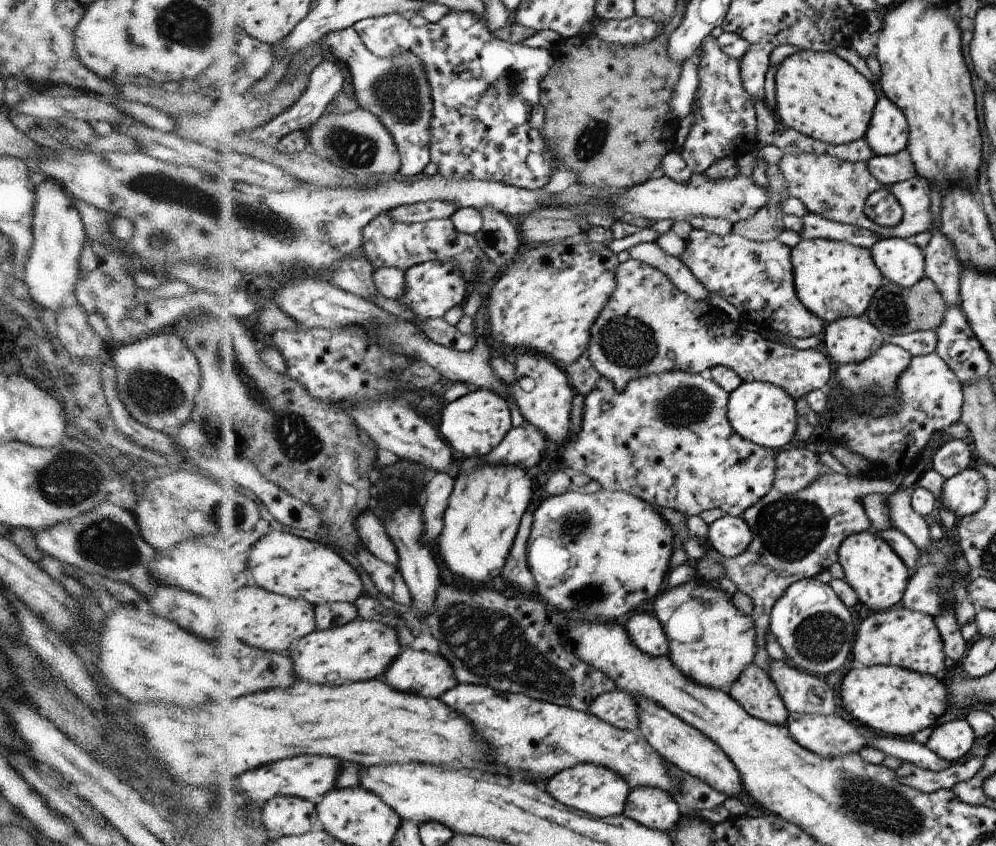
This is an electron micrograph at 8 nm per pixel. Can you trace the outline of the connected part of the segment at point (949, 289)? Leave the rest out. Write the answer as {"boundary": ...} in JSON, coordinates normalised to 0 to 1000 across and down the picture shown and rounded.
{"boundary":[[[935,272],[934,286],[927,290],[927,297],[929,299],[929,326],[937,330],[941,339],[945,343],[945,346],[949,349],[951,358],[954,358],[955,363],[964,362],[964,327],[966,319],[966,312],[960,303],[957,288],[946,277],[944,272]]]}

